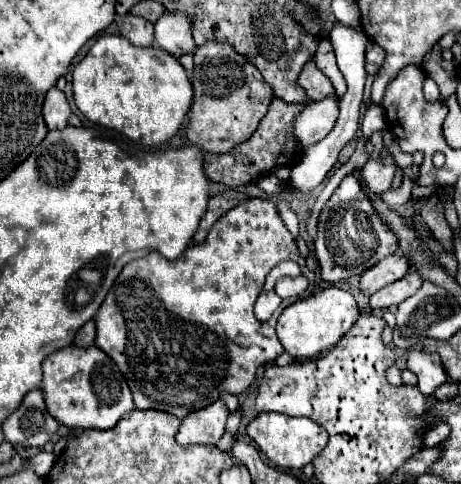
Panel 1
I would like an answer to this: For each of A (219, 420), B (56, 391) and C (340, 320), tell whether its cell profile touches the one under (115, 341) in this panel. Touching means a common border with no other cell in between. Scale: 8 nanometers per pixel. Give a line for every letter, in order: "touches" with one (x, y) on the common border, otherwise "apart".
A: touches (200, 408)
B: touches (119, 370)
C: touches (277, 335)

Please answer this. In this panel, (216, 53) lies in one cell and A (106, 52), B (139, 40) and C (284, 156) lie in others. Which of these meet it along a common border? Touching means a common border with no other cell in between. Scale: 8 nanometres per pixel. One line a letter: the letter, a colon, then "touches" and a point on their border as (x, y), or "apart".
A: touches (193, 94)
B: apart
C: touches (248, 138)

